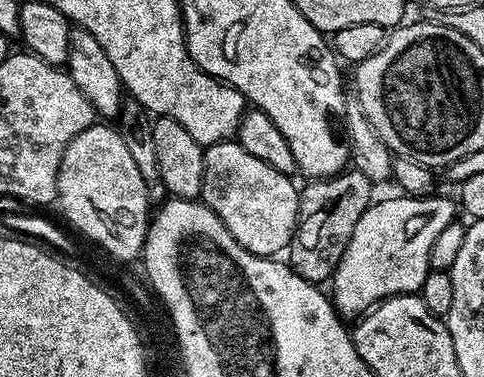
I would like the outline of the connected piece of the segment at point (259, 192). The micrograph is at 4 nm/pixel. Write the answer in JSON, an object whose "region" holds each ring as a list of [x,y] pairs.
{"region":[[[223,140],[220,144],[210,144],[204,148],[204,177],[199,199],[218,216],[226,230],[247,251],[254,256],[271,256],[283,253],[288,248],[300,217],[297,185],[292,185],[291,175],[274,170],[262,158],[246,154],[242,146],[232,140]]]}

